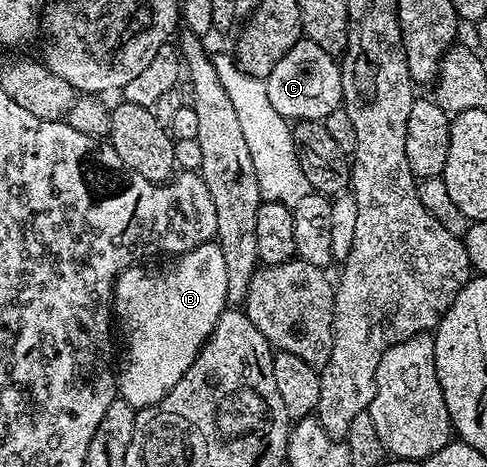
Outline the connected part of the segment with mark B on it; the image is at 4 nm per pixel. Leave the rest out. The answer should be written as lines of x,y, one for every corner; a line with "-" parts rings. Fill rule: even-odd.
214,241
193,247
178,259
167,259
164,265
136,263
124,269
115,280
115,300
113,317
117,329
127,340
127,354
123,366
117,369
117,393
134,409
144,409
146,405
157,403
189,371
199,348
207,342
217,319
228,308
227,284
225,283
225,255

